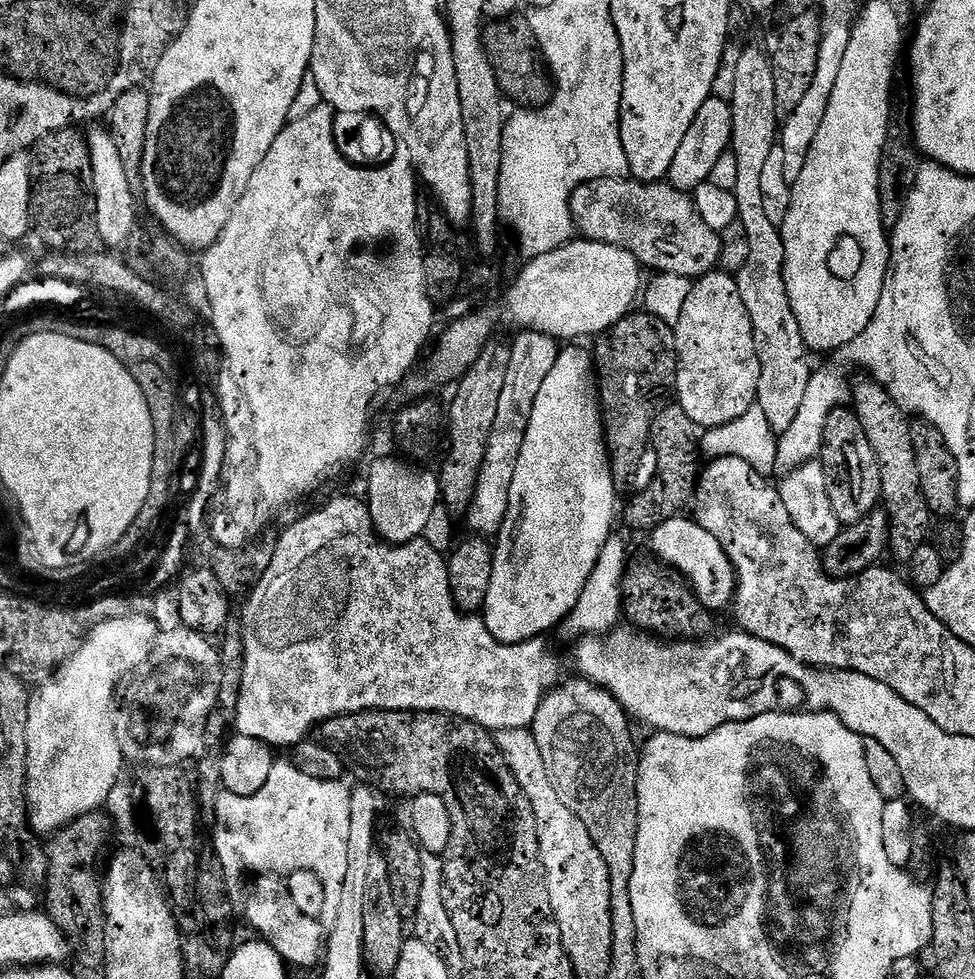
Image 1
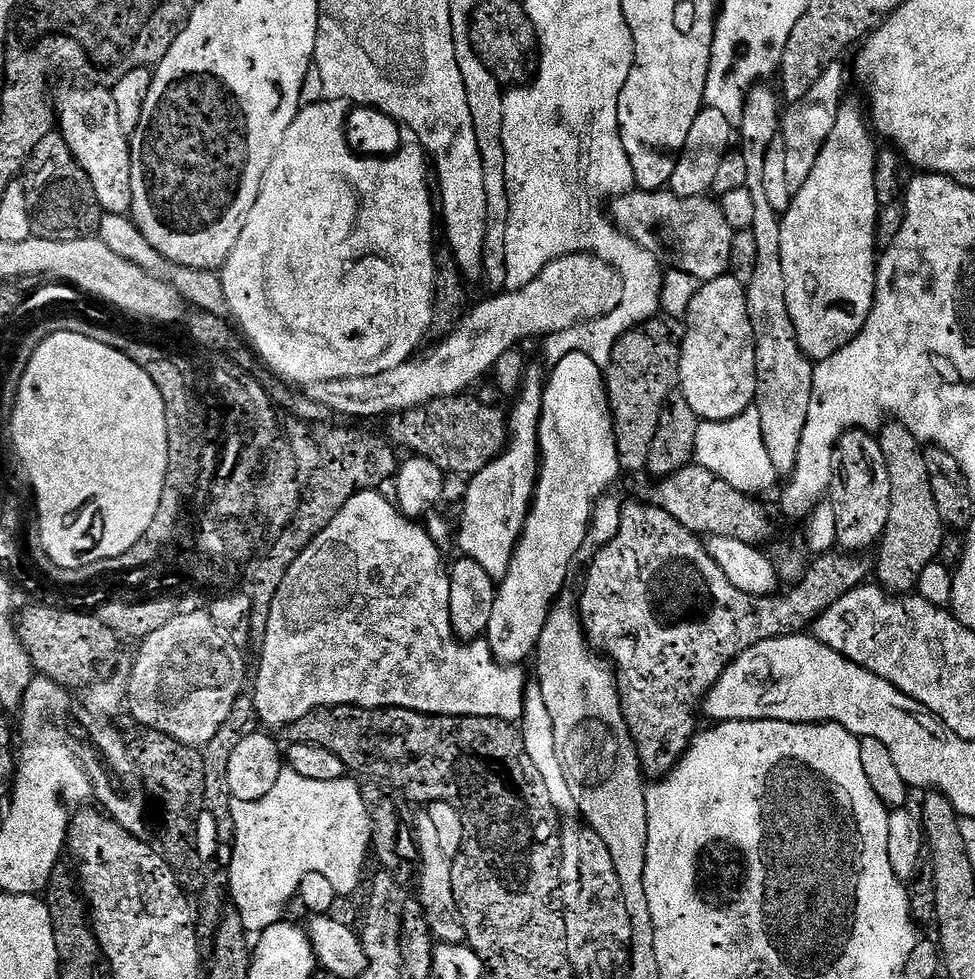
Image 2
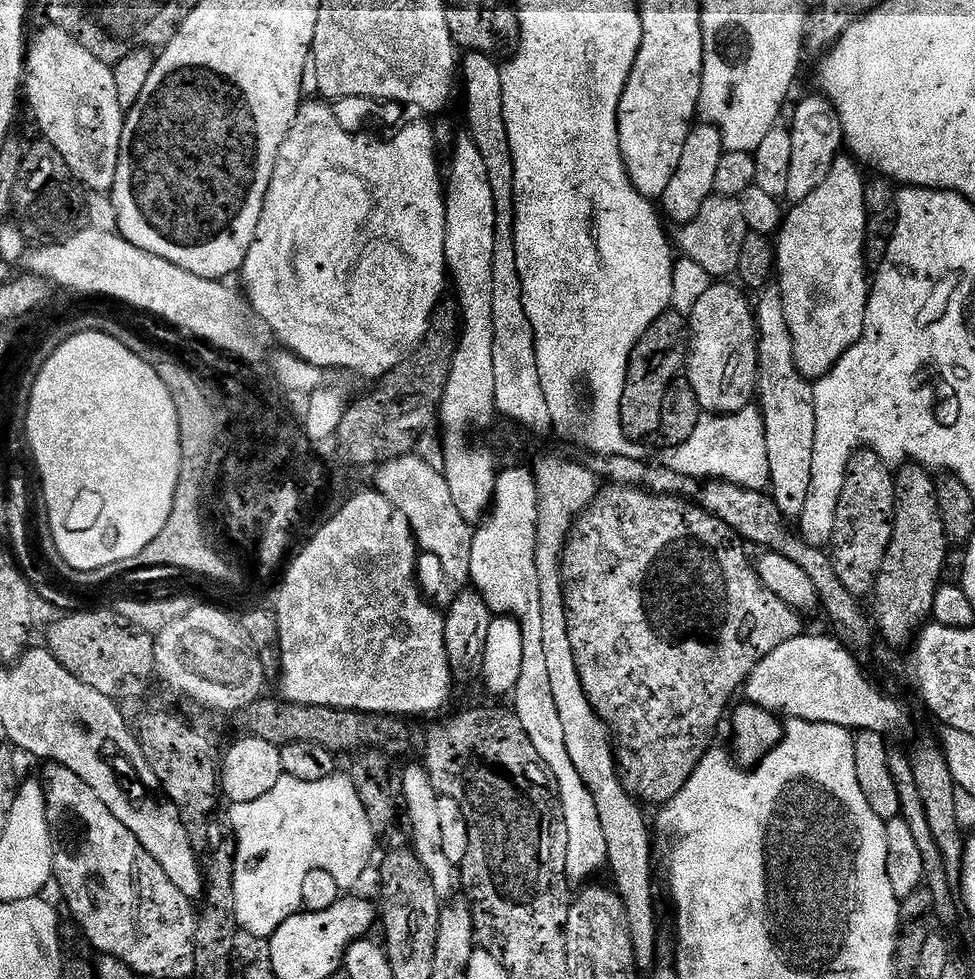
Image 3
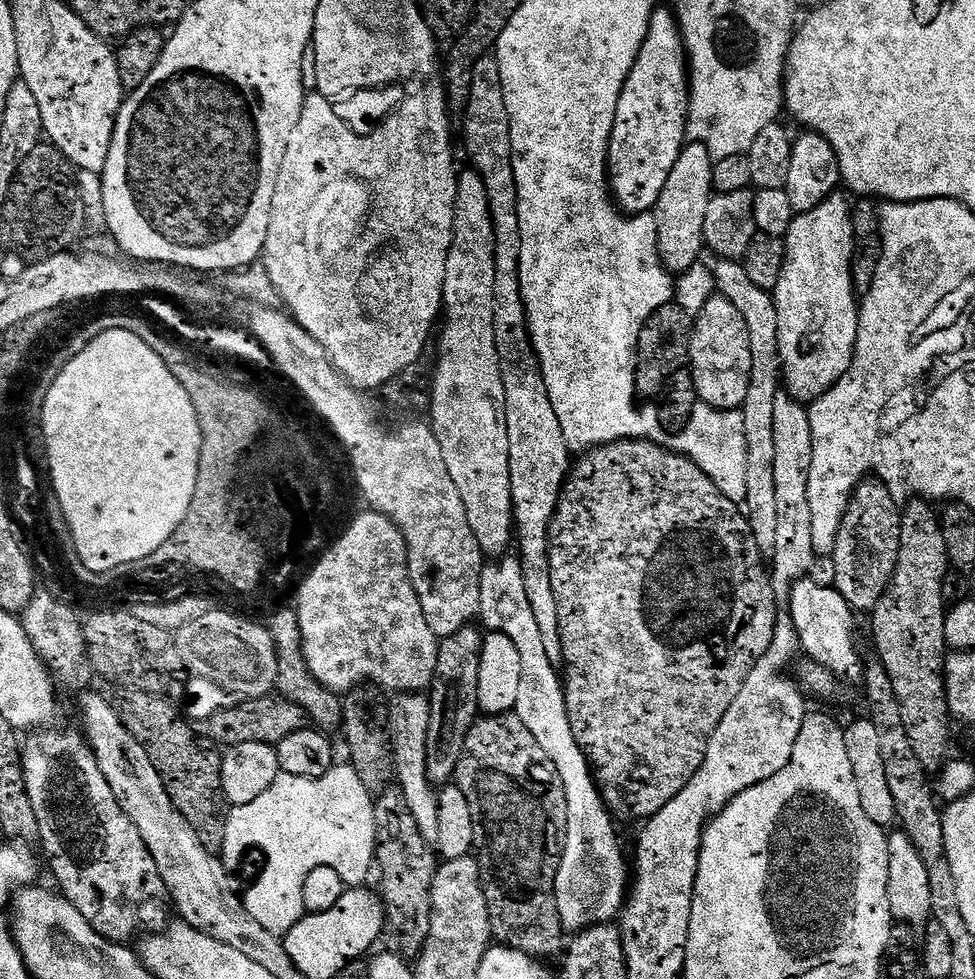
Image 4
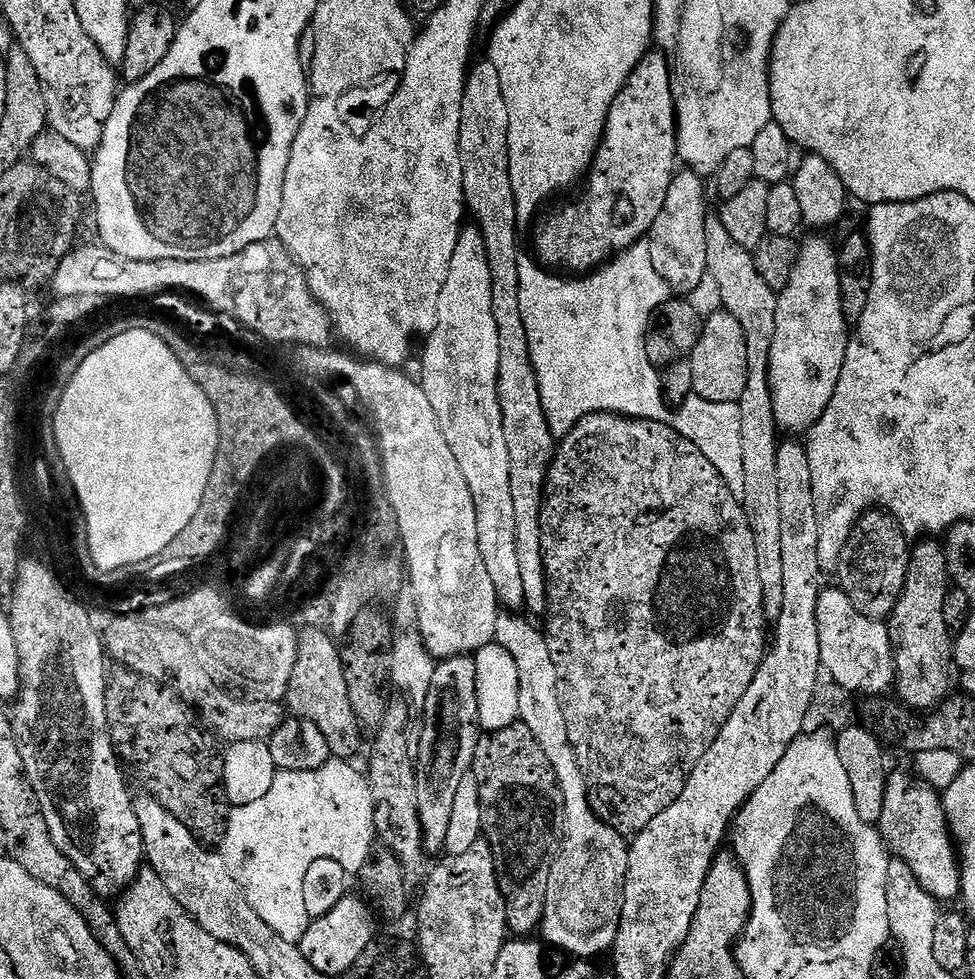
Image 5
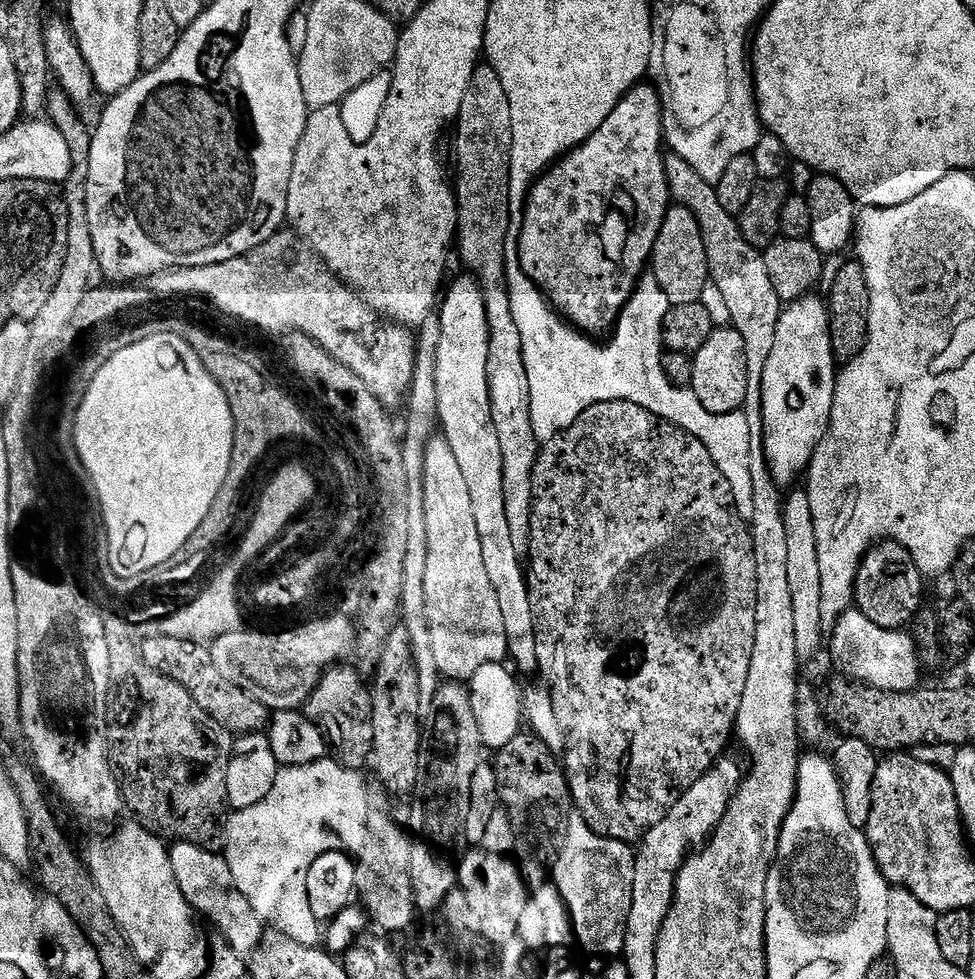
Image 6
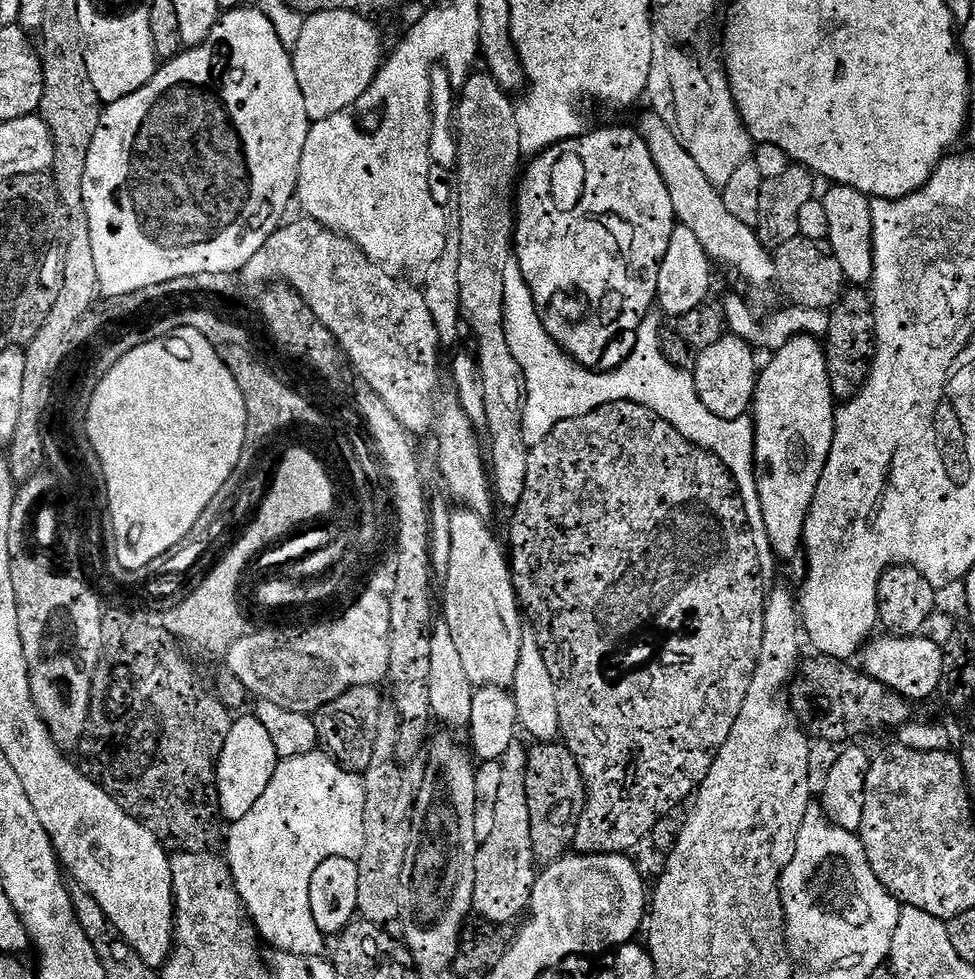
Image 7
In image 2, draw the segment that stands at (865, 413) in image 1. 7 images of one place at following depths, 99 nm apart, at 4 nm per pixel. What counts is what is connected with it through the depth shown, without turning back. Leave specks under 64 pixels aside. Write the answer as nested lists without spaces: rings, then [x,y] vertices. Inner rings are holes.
[[[888,422],[879,429],[880,449],[886,458],[886,470],[890,470],[890,522],[886,522],[884,536],[874,556],[874,576],[885,592],[908,594],[915,589],[918,578],[926,566],[937,563],[940,547],[946,535],[946,526],[934,503],[934,490],[930,490],[930,474],[926,471],[926,458],[922,441],[905,424]]]

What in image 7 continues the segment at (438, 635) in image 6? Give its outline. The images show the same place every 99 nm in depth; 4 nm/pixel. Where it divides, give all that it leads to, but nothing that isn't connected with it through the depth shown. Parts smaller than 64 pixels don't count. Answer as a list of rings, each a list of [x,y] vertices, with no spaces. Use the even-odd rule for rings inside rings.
[[[467,510],[453,511],[448,517],[450,530],[450,558],[448,569],[442,573],[444,580],[444,616],[443,624],[450,630],[450,638],[458,648],[462,658],[462,670],[470,677],[474,686],[511,689],[514,682],[514,670],[518,670],[518,654],[520,653],[520,638],[522,613],[516,603],[516,591],[512,585],[512,570],[506,559],[505,549],[496,541],[488,522],[477,512]]]

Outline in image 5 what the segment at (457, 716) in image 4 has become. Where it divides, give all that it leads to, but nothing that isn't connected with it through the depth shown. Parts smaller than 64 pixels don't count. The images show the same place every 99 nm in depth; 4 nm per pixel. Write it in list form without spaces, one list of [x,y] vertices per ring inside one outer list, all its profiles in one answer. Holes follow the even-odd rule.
[[[471,655],[455,656],[436,664],[427,703],[436,704],[432,717],[420,736],[420,749],[414,752],[418,782],[418,818],[424,836],[424,850],[429,854],[444,852],[446,830],[450,828],[450,814],[454,810],[454,794],[462,778],[472,770],[476,746],[482,739],[478,718],[476,693],[476,661]]]

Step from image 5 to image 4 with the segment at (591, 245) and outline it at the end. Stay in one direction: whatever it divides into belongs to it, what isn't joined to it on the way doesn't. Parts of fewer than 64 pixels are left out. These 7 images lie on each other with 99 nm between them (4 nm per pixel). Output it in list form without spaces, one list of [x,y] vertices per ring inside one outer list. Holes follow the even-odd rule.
[[[657,7],[650,18],[646,42],[642,42],[642,50],[634,62],[634,70],[630,70],[630,78],[626,78],[626,86],[618,98],[612,144],[608,148],[610,187],[617,205],[625,213],[639,214],[655,209],[662,194],[662,186],[666,186],[666,178],[670,178],[670,170],[674,170],[674,162],[678,162],[678,154],[686,143],[689,91],[690,69],[680,23],[676,21],[676,13],[671,7]]]

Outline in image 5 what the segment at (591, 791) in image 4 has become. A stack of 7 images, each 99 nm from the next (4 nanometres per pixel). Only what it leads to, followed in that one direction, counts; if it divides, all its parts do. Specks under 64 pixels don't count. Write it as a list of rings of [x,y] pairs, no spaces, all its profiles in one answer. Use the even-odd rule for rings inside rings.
[[[520,614],[500,615],[495,643],[510,650],[510,658],[514,658],[514,663],[518,665],[520,720],[526,726],[530,726],[530,734],[534,734],[534,738],[538,738],[538,746],[542,746],[542,754],[550,758],[550,766],[558,778],[559,788],[563,794],[562,841],[557,849],[555,862],[551,866],[550,878],[547,879],[546,906],[540,936],[551,947],[559,948],[577,959],[590,960],[593,959],[592,956],[609,953],[614,941],[617,940],[625,900],[626,870],[629,868],[628,842],[625,837],[612,827],[606,826],[593,814],[592,807],[589,806],[588,788],[580,773],[574,750],[570,746],[570,734],[566,730],[566,718],[562,714],[558,698],[558,674],[554,670],[554,662],[550,658],[550,650],[544,641],[543,631],[539,627],[536,629],[531,624],[533,623],[531,619],[528,620],[523,620]]]

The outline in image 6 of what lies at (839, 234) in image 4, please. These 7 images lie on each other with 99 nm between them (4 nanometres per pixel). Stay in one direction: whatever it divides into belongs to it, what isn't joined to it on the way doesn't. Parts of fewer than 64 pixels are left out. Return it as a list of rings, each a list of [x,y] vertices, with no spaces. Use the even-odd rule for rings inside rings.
[[[816,294],[801,296],[791,301],[781,311],[778,318],[778,334],[774,334],[774,350],[770,350],[770,359],[766,361],[766,370],[762,370],[762,429],[764,428],[764,446],[766,459],[772,479],[781,486],[792,484],[807,473],[808,464],[814,458],[814,452],[822,442],[832,420],[832,408],[836,405],[836,378],[838,361],[832,353],[828,305]]]

